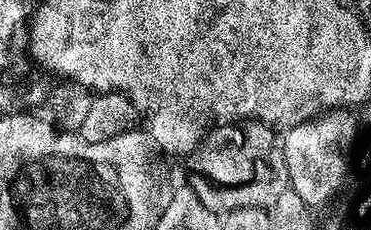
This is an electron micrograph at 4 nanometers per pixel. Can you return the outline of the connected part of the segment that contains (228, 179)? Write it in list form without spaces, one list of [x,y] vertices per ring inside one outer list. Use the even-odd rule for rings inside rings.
[[[245,118],[239,123],[219,125],[210,130],[190,154],[185,156],[186,171],[196,173],[224,186],[246,185],[255,180],[254,155],[268,154],[274,143],[275,130],[256,118]]]

